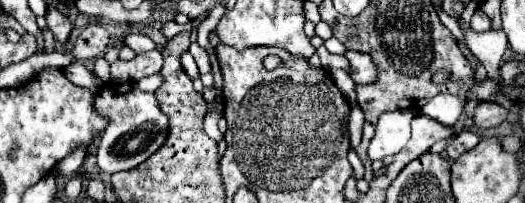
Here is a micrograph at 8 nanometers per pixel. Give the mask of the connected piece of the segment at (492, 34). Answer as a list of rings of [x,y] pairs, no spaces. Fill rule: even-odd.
[[[472,27],[462,29],[466,47],[478,57],[478,61],[486,67],[492,79],[496,79],[496,73],[502,63],[502,55],[506,51],[508,39],[502,29],[490,29],[486,33],[476,33]]]

